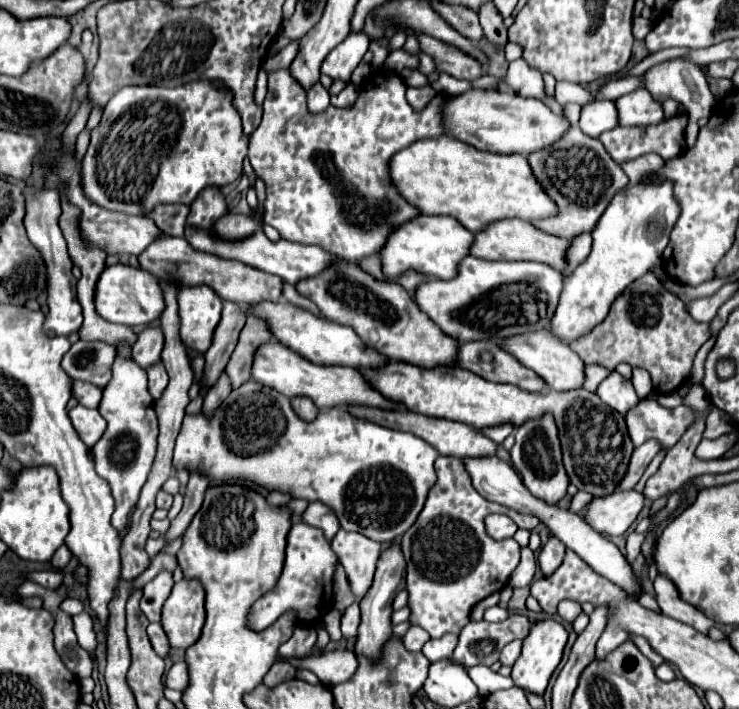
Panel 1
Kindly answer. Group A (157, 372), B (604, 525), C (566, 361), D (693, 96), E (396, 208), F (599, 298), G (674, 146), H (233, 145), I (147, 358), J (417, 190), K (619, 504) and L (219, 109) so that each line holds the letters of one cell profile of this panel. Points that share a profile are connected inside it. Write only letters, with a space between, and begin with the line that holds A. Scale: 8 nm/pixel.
A
B K
C
D
E
F
G
H L
I
J

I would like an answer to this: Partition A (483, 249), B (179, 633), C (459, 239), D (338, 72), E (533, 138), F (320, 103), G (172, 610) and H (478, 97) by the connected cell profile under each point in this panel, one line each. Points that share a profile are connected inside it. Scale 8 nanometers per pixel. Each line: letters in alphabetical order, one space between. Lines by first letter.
A
B G
C
D
E H
F

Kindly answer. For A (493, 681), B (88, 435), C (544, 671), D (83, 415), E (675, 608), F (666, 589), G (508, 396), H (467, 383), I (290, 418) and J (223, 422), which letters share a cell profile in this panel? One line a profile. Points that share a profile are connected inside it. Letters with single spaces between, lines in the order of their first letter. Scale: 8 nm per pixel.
A
B D
C
E F
G H
I J

